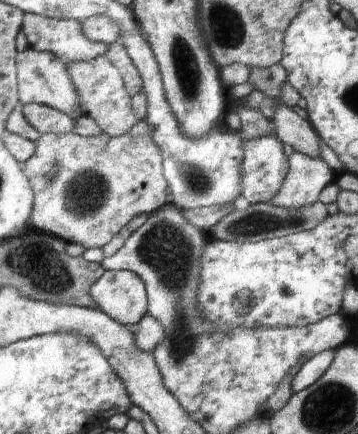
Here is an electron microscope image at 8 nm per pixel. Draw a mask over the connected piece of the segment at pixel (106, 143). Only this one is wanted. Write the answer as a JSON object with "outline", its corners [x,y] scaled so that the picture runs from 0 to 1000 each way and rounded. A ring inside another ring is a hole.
{"outline":[[[402,276],[383,281],[360,306],[344,313],[316,316],[293,306],[277,309],[277,313],[254,313],[249,318],[226,313],[223,309],[148,309],[120,306],[109,311],[101,327],[101,353],[92,355],[75,373],[61,378],[67,401],[78,406],[78,415],[87,422],[89,438],[98,447],[98,475],[89,488],[92,521],[109,525],[109,532],[137,535],[168,551],[182,551],[182,558],[209,558],[226,562],[235,571],[285,571],[299,565],[304,555],[316,553],[316,546],[346,528],[377,500],[388,500],[391,493],[427,493],[436,491],[455,470],[461,470],[461,433],[466,433],[464,410],[455,410],[458,362],[450,355],[447,339],[439,336],[433,320],[425,316],[425,302],[416,300],[413,283]]]}

